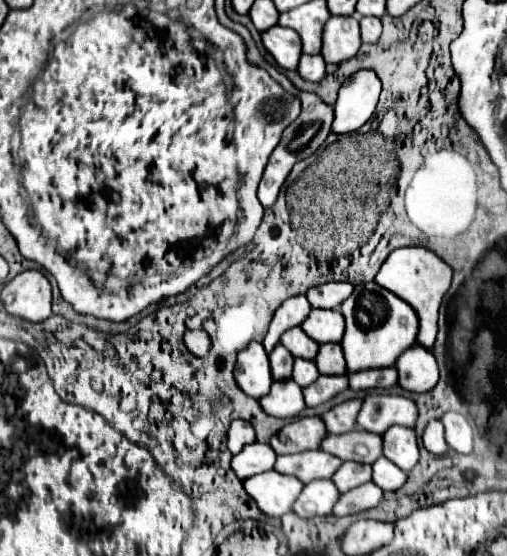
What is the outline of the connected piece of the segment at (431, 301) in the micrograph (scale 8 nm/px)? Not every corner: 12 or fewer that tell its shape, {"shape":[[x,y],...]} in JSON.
{"shape":[[395,249],[375,281],[419,313],[433,349],[453,269],[431,249]]}

